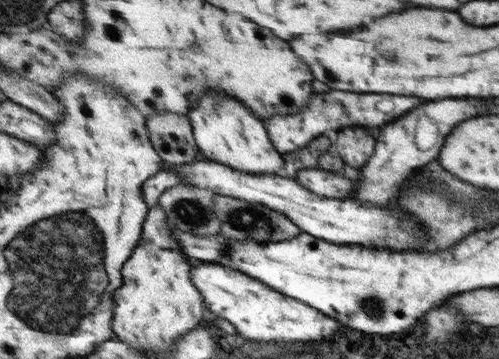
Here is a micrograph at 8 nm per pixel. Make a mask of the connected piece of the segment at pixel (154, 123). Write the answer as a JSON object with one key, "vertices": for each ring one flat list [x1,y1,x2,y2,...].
{"vertices":[[159,111,148,118,150,139,162,159,169,164,194,163,201,158,201,149,194,137,188,116]]}

